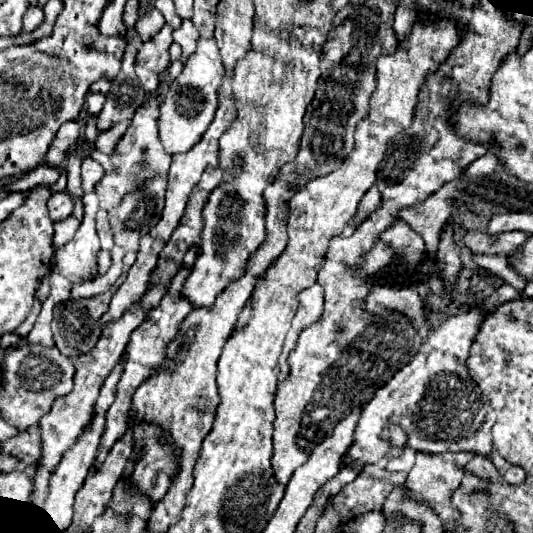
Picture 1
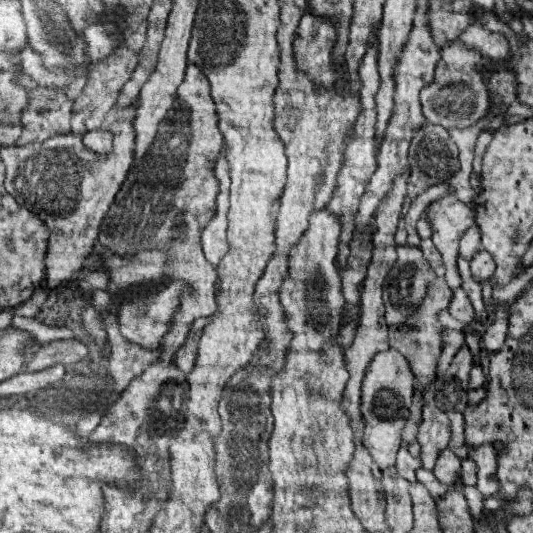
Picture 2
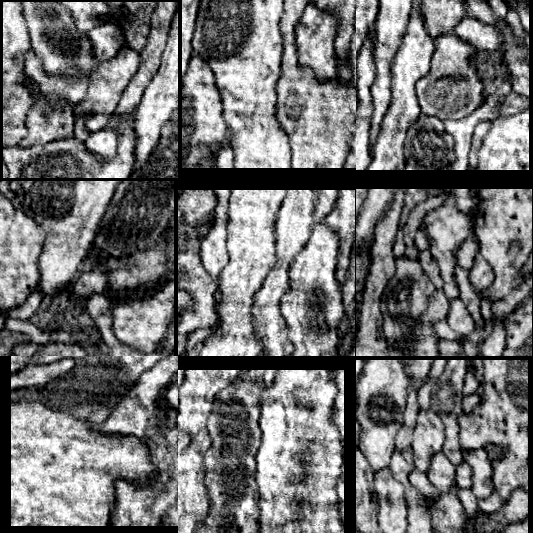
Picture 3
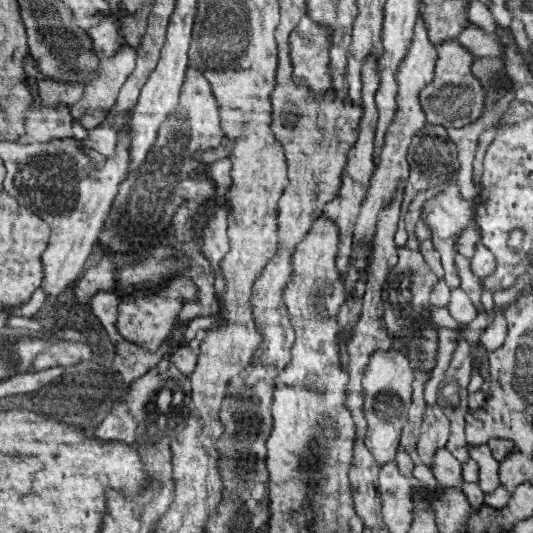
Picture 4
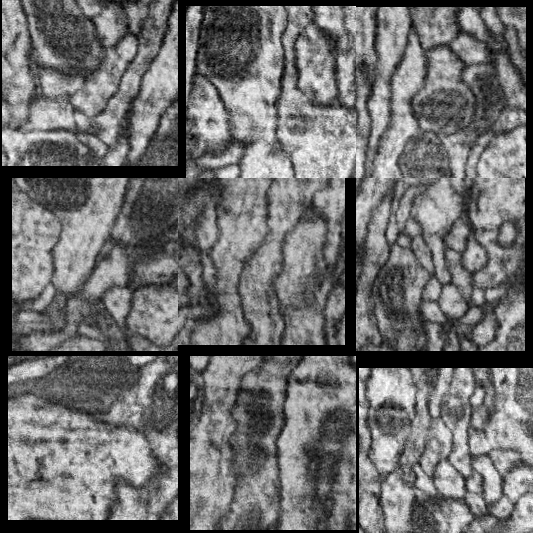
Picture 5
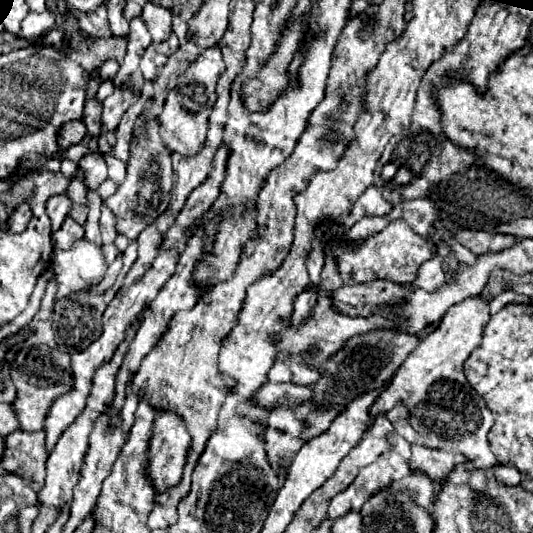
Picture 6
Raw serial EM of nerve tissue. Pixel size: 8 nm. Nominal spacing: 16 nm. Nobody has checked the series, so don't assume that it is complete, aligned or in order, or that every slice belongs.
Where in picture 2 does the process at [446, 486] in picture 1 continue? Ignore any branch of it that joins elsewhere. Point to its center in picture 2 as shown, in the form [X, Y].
[47, 112]

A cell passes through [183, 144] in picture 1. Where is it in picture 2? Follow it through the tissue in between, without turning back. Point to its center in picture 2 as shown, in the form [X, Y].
[387, 392]

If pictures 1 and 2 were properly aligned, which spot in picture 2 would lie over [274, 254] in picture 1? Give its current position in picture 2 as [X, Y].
[263, 281]

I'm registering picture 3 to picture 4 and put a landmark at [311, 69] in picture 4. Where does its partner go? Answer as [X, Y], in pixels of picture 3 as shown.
[315, 59]

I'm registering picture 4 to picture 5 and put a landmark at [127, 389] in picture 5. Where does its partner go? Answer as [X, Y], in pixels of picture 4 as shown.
[120, 403]

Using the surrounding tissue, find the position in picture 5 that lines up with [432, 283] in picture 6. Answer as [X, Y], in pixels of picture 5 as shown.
[114, 295]

